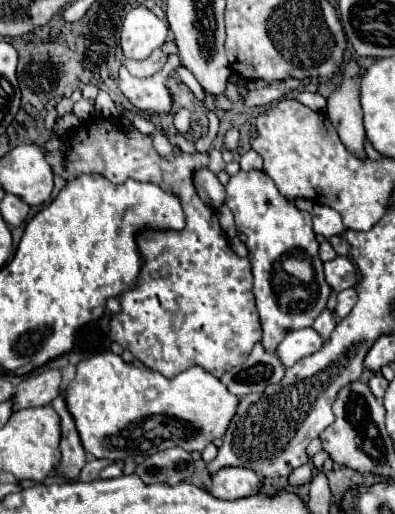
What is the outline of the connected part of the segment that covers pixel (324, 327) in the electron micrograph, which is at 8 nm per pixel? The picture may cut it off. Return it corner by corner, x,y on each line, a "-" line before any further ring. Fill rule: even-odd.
323,309
323,313
321,313
321,315
315,319
315,323
313,323
313,329
319,331
321,337
327,341
329,335
331,335
331,331
333,331
333,327
335,327
335,323
337,323
335,313
329,311
329,309

